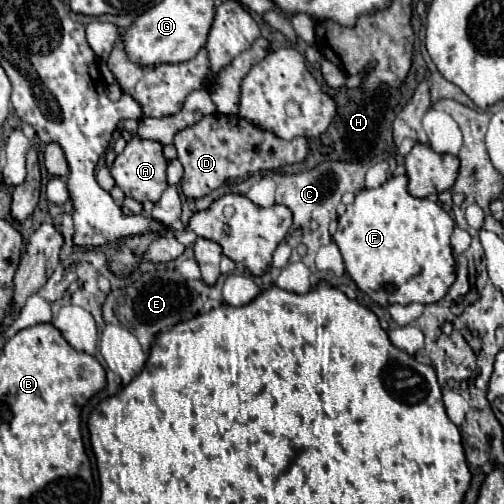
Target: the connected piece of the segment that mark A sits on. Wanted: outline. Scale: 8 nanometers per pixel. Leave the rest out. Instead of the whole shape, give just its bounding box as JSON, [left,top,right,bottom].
[112,137,168,203]

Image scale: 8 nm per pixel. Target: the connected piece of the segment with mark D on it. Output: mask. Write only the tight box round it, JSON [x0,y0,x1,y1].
[174,113,310,199]

